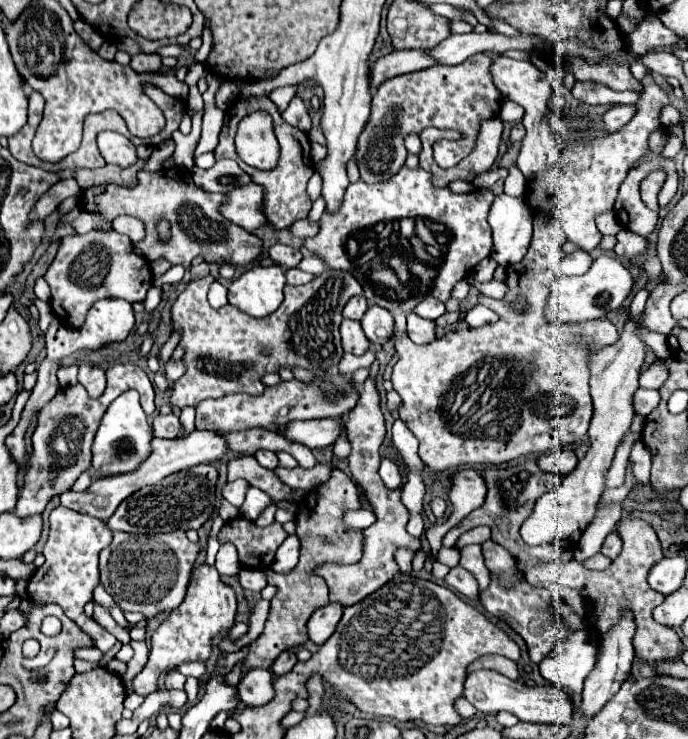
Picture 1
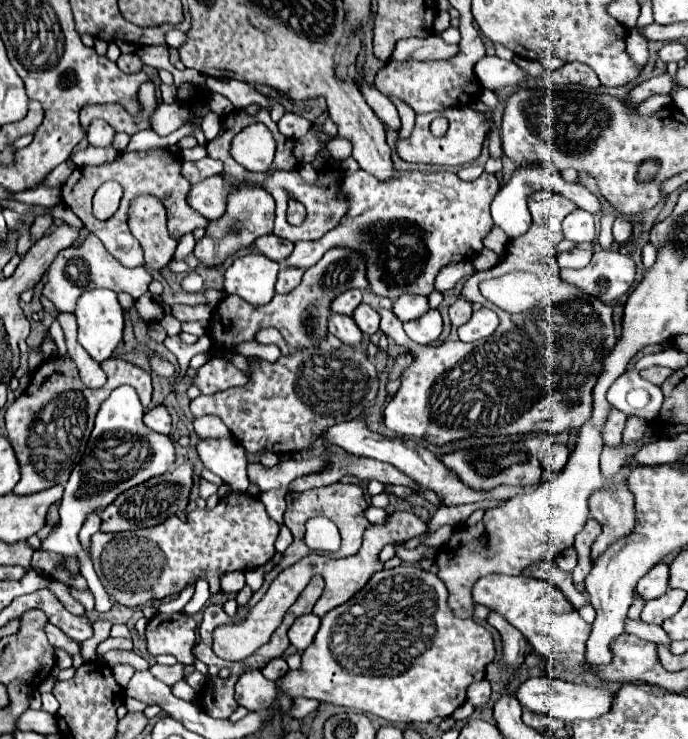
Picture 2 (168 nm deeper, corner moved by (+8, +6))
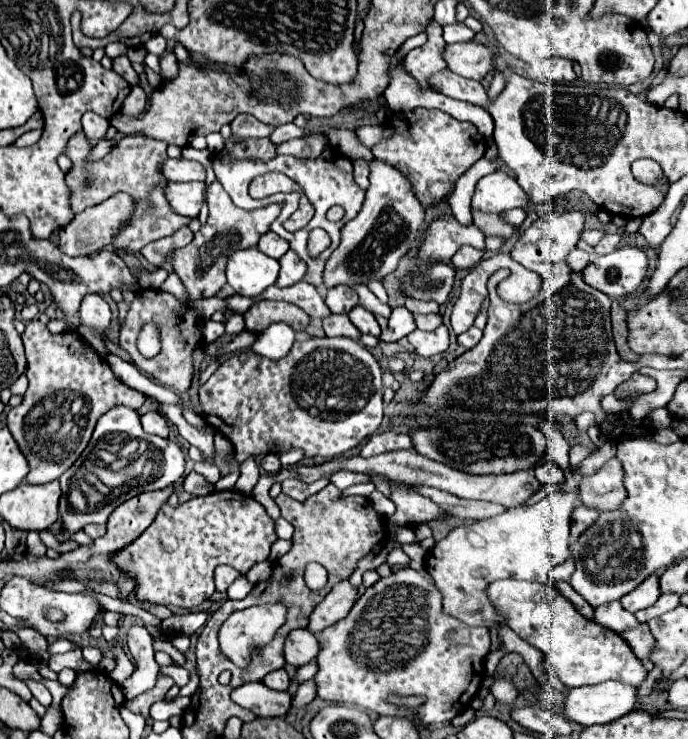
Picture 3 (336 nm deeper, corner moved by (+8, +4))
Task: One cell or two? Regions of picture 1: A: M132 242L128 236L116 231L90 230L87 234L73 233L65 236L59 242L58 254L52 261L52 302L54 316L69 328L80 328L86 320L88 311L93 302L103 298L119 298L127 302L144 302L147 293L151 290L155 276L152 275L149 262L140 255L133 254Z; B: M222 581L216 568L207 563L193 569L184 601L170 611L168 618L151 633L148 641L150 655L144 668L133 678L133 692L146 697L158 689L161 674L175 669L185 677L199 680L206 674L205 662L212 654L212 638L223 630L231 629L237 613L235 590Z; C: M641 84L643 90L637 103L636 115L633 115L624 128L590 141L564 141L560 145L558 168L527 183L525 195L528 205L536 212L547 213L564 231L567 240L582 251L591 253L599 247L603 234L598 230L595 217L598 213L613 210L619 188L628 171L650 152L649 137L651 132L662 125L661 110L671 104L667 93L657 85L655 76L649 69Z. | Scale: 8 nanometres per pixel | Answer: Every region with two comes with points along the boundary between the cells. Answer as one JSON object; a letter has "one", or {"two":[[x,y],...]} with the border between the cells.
{"A":"one","B":{"two":[[204,663],[201,661],[185,661],[176,668]]},"C":"one"}

